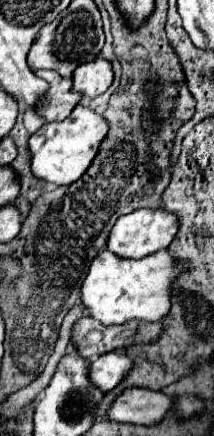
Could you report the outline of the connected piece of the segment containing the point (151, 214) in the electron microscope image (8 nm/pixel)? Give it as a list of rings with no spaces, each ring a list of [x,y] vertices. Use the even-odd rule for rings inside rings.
[[[138,209],[138,211],[132,211],[116,221],[116,225],[112,227],[112,233],[108,237],[106,249],[120,257],[140,259],[140,257],[152,255],[160,249],[166,249],[170,245],[170,241],[174,239],[176,231],[178,231],[176,215],[162,211],[162,209]]]

